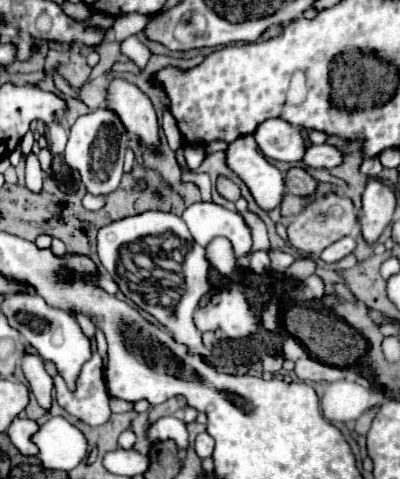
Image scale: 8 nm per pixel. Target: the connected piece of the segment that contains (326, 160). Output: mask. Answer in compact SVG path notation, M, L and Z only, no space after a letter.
M309 145L303 157L303 163L309 167L325 167L325 169L333 169L337 165L341 165L345 161L345 155L341 153L341 149L333 147L333 145Z

